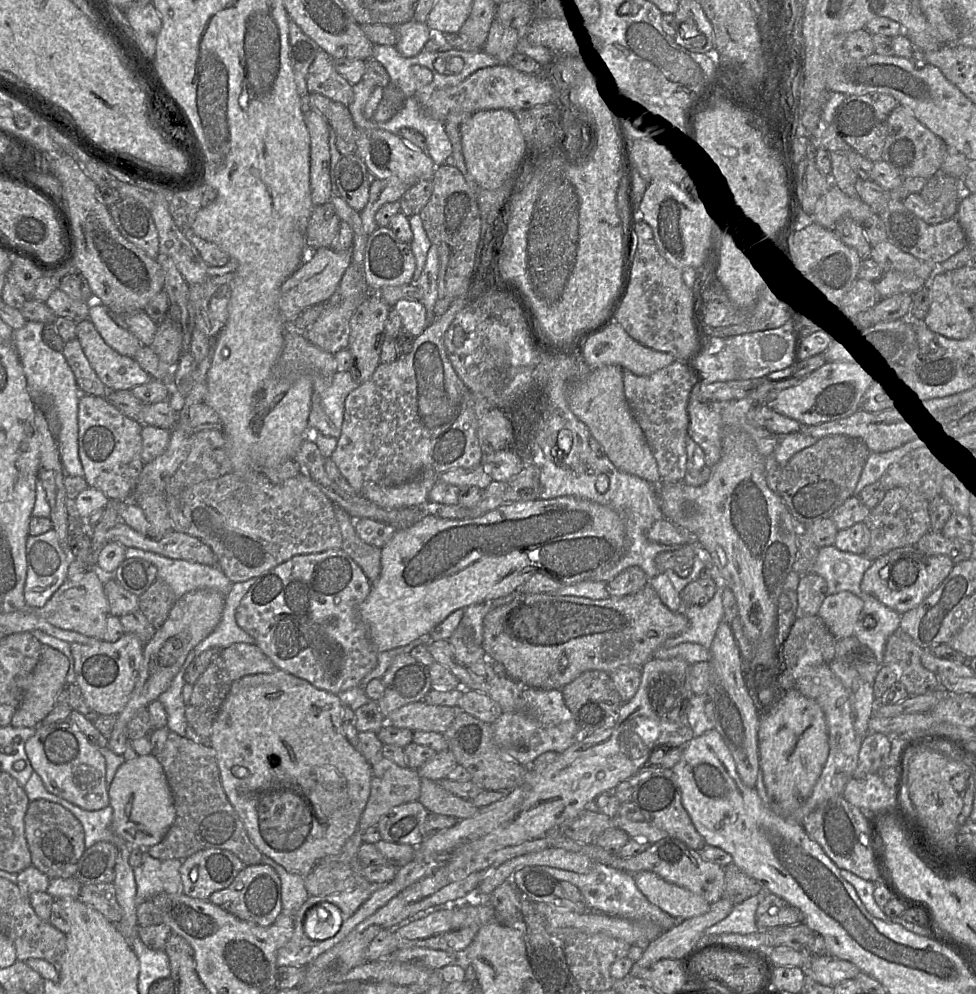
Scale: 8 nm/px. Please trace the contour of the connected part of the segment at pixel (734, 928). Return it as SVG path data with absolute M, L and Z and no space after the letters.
M765 892L752 896L740 904L734 905L730 914L717 924L707 928L705 935L720 935L723 933L751 934L760 930L755 914Z

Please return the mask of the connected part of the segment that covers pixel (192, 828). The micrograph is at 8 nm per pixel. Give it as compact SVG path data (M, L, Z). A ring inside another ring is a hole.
M170 731L163 750L155 756L164 769L174 797L176 818L162 841L147 849L149 855L160 861L185 860L204 849L222 849L235 854L246 866L260 864L263 854L251 842L241 819L224 792L216 752L209 743L195 743L185 736L179 736L177 733Z

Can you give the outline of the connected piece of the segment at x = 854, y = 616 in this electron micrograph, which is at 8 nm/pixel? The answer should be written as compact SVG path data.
M848 591L828 595L821 604L818 616L836 637L846 638L853 635L855 624L863 608L863 601Z

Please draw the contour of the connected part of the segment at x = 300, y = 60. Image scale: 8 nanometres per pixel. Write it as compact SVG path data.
M292 20L289 24L289 44L289 56L294 73L297 92L304 103L305 112L307 107L311 107L309 105L310 93L307 88L308 70L320 48Z

